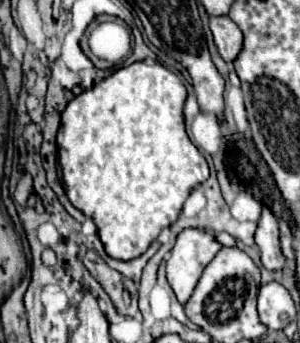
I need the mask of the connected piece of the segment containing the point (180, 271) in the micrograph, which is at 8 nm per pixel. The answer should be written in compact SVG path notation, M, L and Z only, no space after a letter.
M183 229L167 259L167 281L179 303L187 303L203 269L223 245L207 229Z

